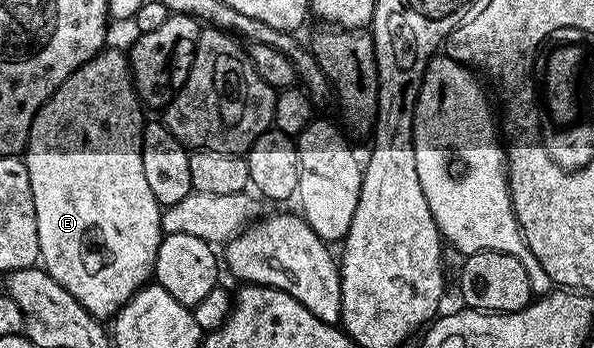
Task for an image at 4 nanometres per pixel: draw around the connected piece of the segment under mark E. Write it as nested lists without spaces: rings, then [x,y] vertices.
[[[112,46],[106,47],[97,53],[93,59],[88,60],[79,70],[75,70],[53,92],[53,97],[37,111],[33,125],[29,131],[29,142],[25,145],[24,162],[27,174],[31,178],[31,194],[35,198],[35,218],[39,230],[40,263],[47,274],[83,306],[83,310],[90,312],[94,318],[105,322],[117,315],[125,303],[132,296],[150,283],[153,276],[153,267],[157,251],[161,245],[161,214],[162,205],[157,203],[155,194],[147,187],[147,177],[143,174],[143,158],[141,157],[141,120],[143,105],[138,97],[137,89],[133,86],[133,75],[129,72],[129,57],[124,51],[116,52]]]

